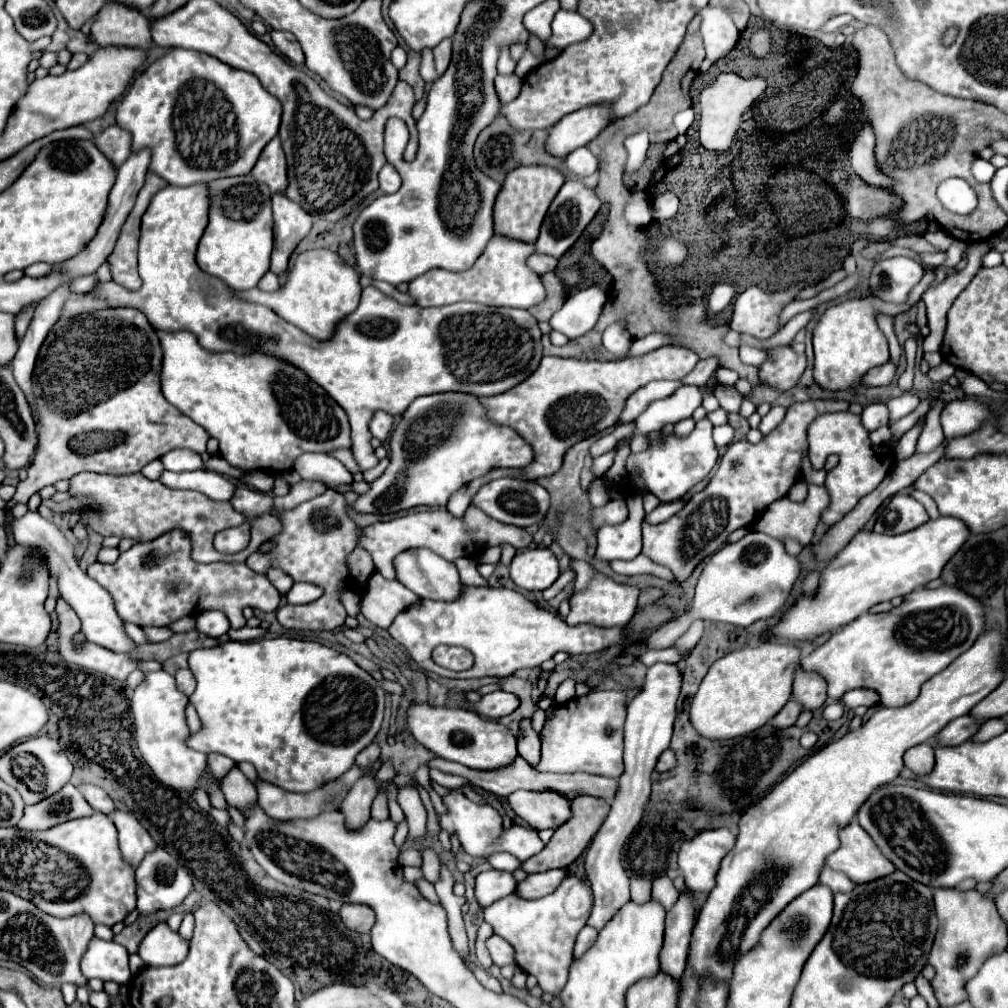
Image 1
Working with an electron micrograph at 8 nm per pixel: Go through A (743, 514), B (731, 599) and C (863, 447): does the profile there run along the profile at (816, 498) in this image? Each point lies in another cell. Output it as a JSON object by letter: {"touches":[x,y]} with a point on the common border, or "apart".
{"A":{"touches":[767,507]},"B":{"touches":[768,535]},"C":{"touches":[828,503]}}

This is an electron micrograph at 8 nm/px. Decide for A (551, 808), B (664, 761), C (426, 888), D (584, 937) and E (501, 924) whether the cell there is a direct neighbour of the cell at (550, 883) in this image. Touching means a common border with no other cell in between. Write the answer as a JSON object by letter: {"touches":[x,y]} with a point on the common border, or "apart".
{"A":"apart","B":"apart","C":"apart","D":"apart","E":{"touches":[544,895]}}

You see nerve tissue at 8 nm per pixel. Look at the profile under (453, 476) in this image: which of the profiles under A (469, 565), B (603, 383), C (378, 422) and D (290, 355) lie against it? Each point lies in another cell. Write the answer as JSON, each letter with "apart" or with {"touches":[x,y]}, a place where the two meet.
{"A":"apart","B":{"touches":[509,427]},"C":{"touches":[392,430]},"D":{"touches":[436,393]}}

